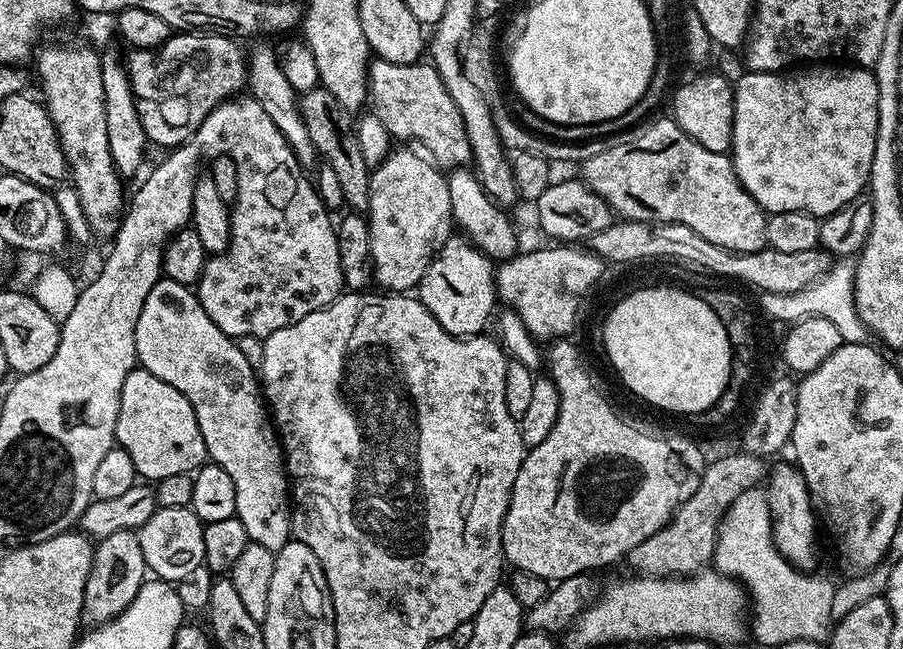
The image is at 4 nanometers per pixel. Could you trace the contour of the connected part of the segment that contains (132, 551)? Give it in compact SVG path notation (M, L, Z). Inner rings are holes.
M118 532L102 538L92 549L92 565L90 578L86 578L81 621L88 626L110 622L115 616L122 614L122 610L126 610L130 602L134 602L134 594L138 594L145 579L142 546L136 532Z

